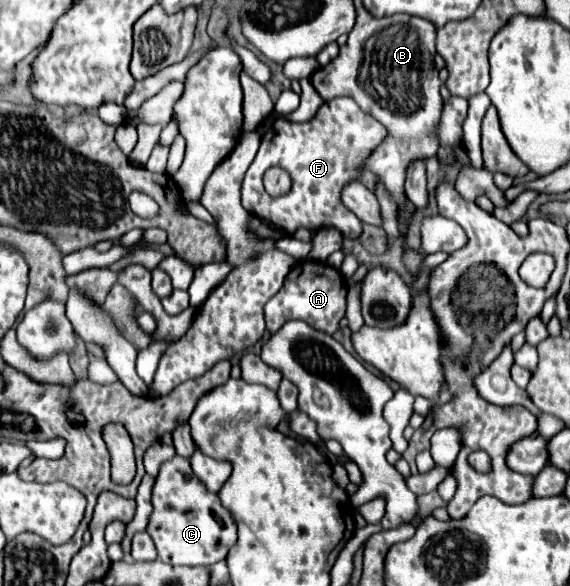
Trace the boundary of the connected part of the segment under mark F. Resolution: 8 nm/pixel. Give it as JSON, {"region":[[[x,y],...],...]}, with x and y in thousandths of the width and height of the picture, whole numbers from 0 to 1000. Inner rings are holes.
{"region":[[[586,167],[554,191],[554,198],[530,212],[505,205],[481,205],[477,218],[463,225],[456,256],[425,307],[425,352],[456,375],[477,379],[498,399],[516,399],[523,389],[551,396],[565,386],[582,386],[600,396],[604,406],[628,406],[635,379],[596,345],[600,317],[628,304],[639,270],[677,232],[674,215],[635,191],[618,167]],[[491,283],[512,300],[512,328],[505,334],[477,338],[467,331],[460,300],[470,287]]]}

